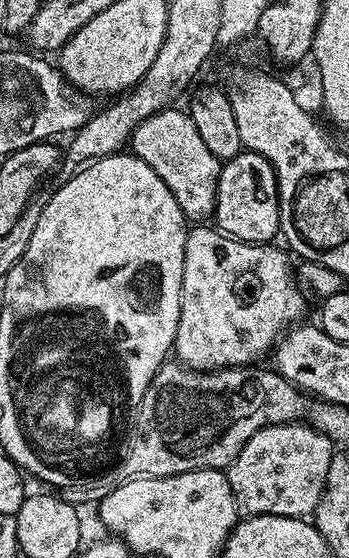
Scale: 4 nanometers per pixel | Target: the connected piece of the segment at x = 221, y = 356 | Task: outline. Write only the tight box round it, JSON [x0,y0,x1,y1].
[173,226,308,372]

